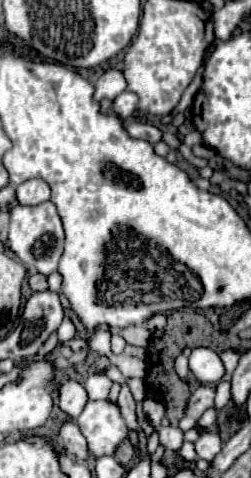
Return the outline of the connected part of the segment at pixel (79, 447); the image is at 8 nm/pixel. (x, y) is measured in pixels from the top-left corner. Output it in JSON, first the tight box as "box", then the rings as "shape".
{"box":[56,420,88,460],"shape":[[[74,420],[62,422],[56,438],[66,448],[66,452],[72,454],[76,460],[86,460],[88,458],[86,438],[82,436],[82,432],[80,432],[80,428],[78,428],[78,424]]]}

